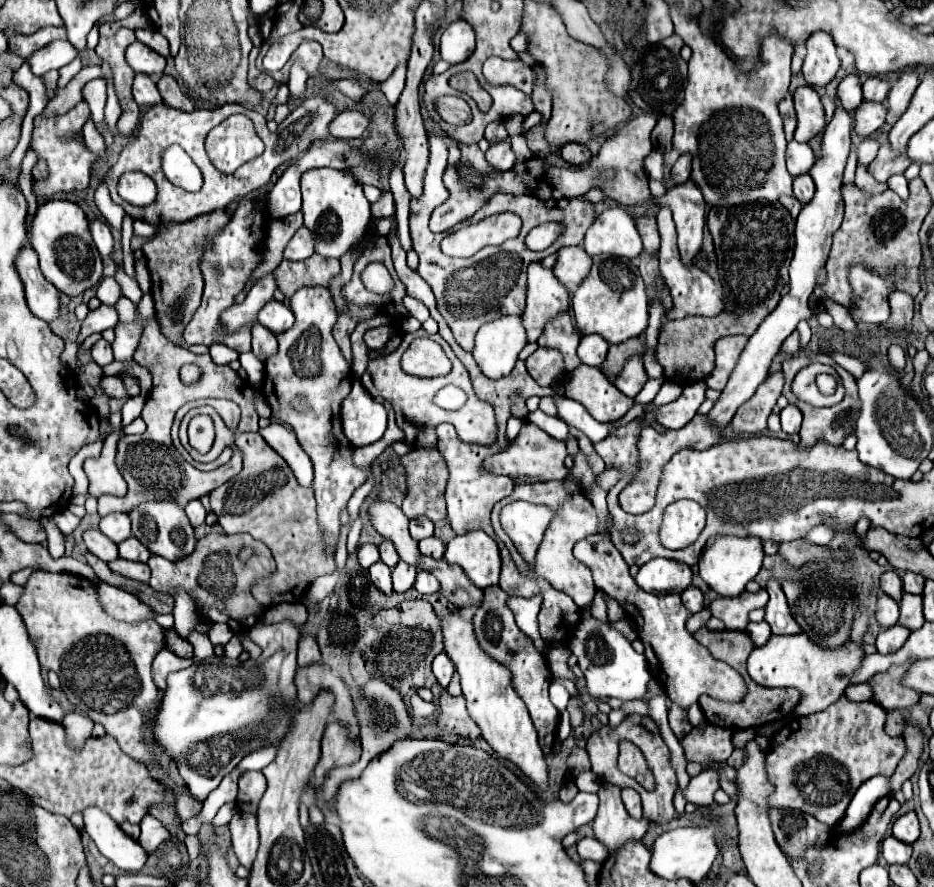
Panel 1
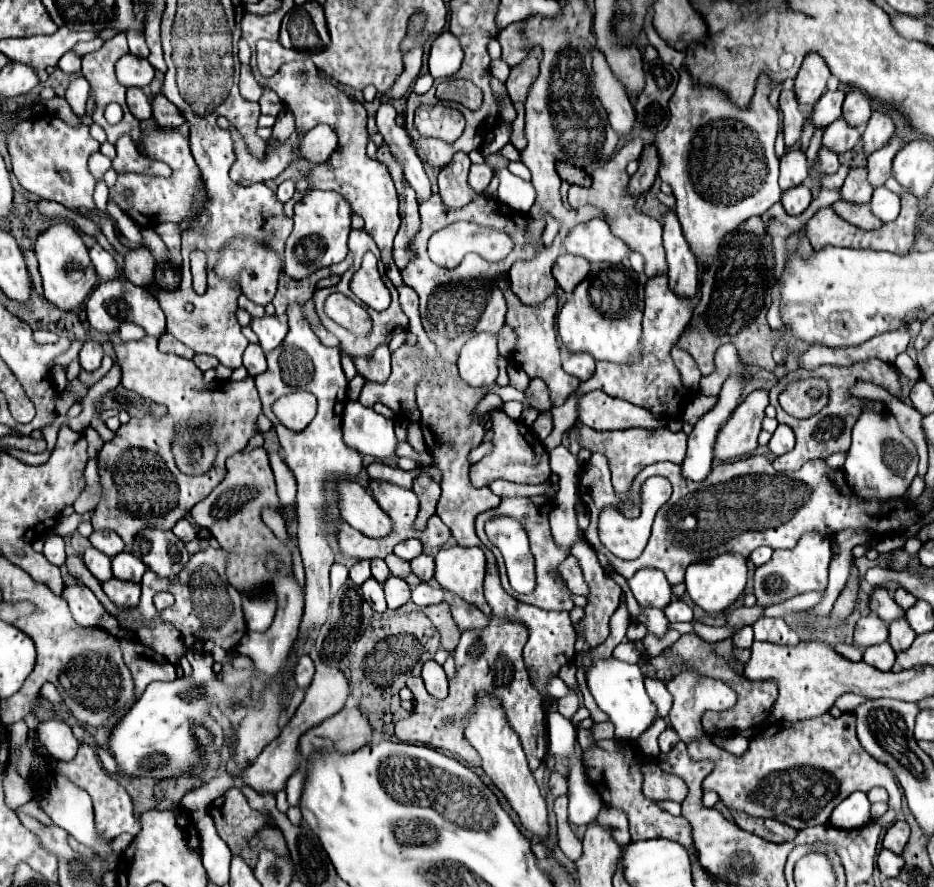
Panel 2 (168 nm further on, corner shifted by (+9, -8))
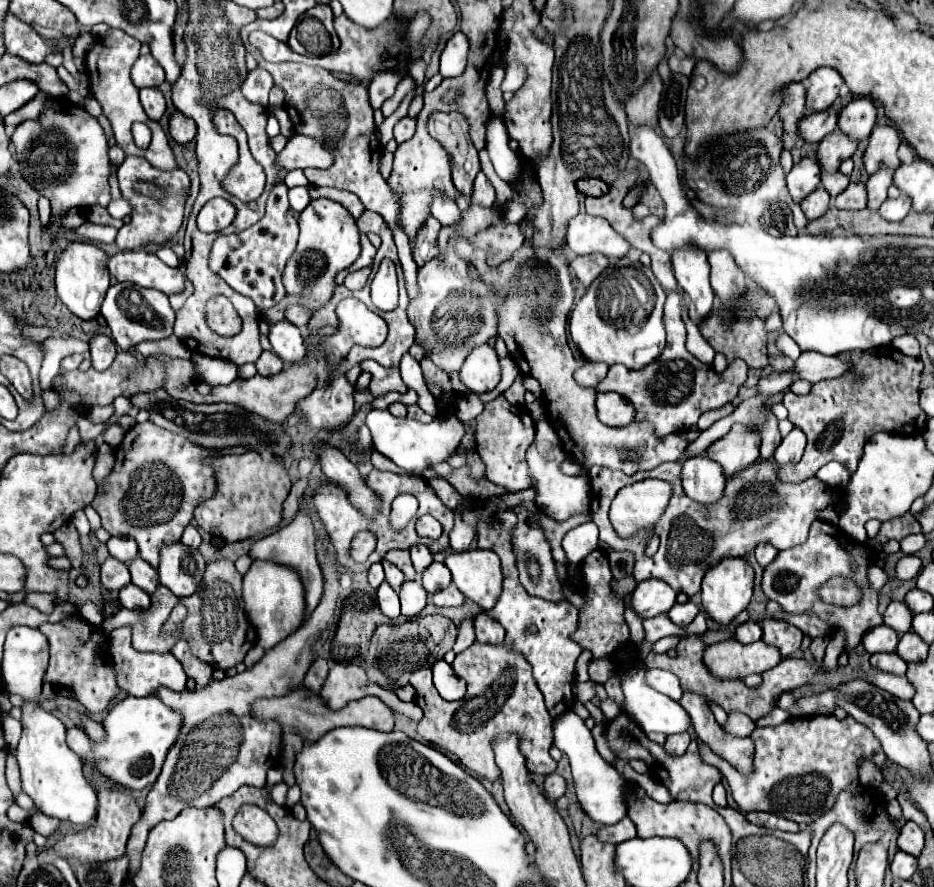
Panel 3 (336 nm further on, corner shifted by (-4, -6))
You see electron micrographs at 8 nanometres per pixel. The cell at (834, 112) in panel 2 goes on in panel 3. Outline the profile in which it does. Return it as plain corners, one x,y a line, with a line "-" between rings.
839,105
823,111
807,115
799,121
799,137
805,143
819,143
825,135
835,131
835,123
839,117

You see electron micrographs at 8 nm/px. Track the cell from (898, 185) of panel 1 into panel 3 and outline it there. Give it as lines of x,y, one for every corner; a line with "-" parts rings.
901,195
899,199
887,199
879,209
885,221
903,221
909,211
911,211
911,201
905,195

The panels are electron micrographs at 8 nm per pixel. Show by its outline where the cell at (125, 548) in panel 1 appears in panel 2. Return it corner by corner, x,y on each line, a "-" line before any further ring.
122,551
116,557
112,557
112,573
118,579
136,581
138,583
142,579
144,571
146,571
146,565
138,557
134,557
132,553

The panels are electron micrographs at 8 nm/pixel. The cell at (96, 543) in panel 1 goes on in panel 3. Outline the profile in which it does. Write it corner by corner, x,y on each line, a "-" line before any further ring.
109,557
103,565
101,565
101,583
117,593
119,589
123,589
125,585
131,583
131,575
129,575
129,569
125,563
117,561
115,557

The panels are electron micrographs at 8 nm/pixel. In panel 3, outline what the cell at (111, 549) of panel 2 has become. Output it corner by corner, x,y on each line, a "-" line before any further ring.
111,537
107,541
107,549
115,559
123,563
129,563
137,557
137,543
131,537

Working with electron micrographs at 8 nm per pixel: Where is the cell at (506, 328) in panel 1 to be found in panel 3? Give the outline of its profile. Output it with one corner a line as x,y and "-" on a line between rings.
487,343
481,347
475,347
467,355
463,367
459,369
459,379
471,393
493,391
501,379
499,357
495,349
489,347

